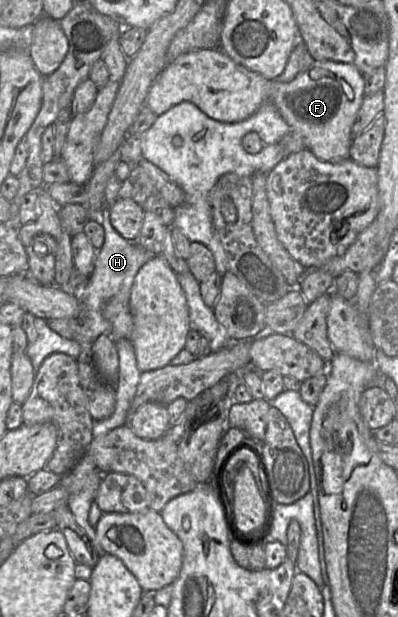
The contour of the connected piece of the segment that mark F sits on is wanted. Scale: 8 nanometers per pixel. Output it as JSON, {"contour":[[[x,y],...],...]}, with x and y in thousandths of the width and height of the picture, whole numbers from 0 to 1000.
{"contour":[[[500,79],[445,92],[417,105],[377,141],[362,172],[402,188],[457,165],[487,167],[510,183],[558,199],[595,199],[633,188],[666,165],[683,165],[731,214],[754,219],[766,240],[796,256],[824,263],[857,263],[879,254],[884,204],[910,170],[915,151],[912,118],[877,102],[791,97],[769,115],[754,117],[731,133],[676,131],[648,118],[593,102],[558,79]]]}

